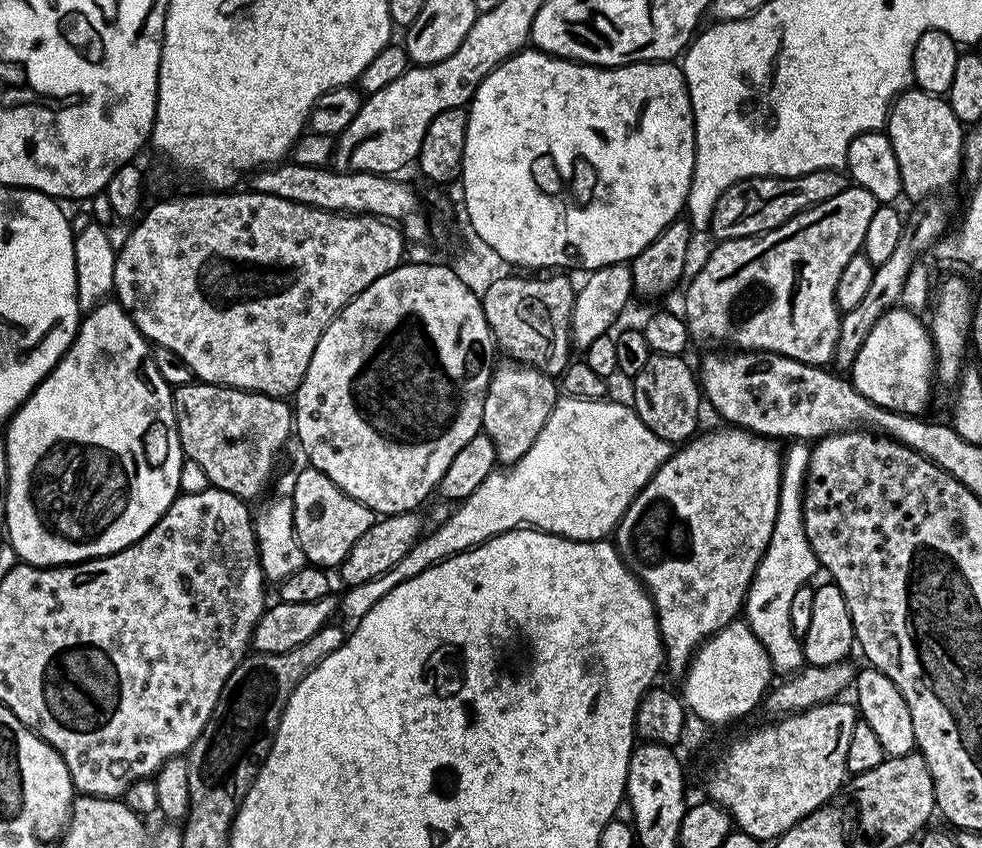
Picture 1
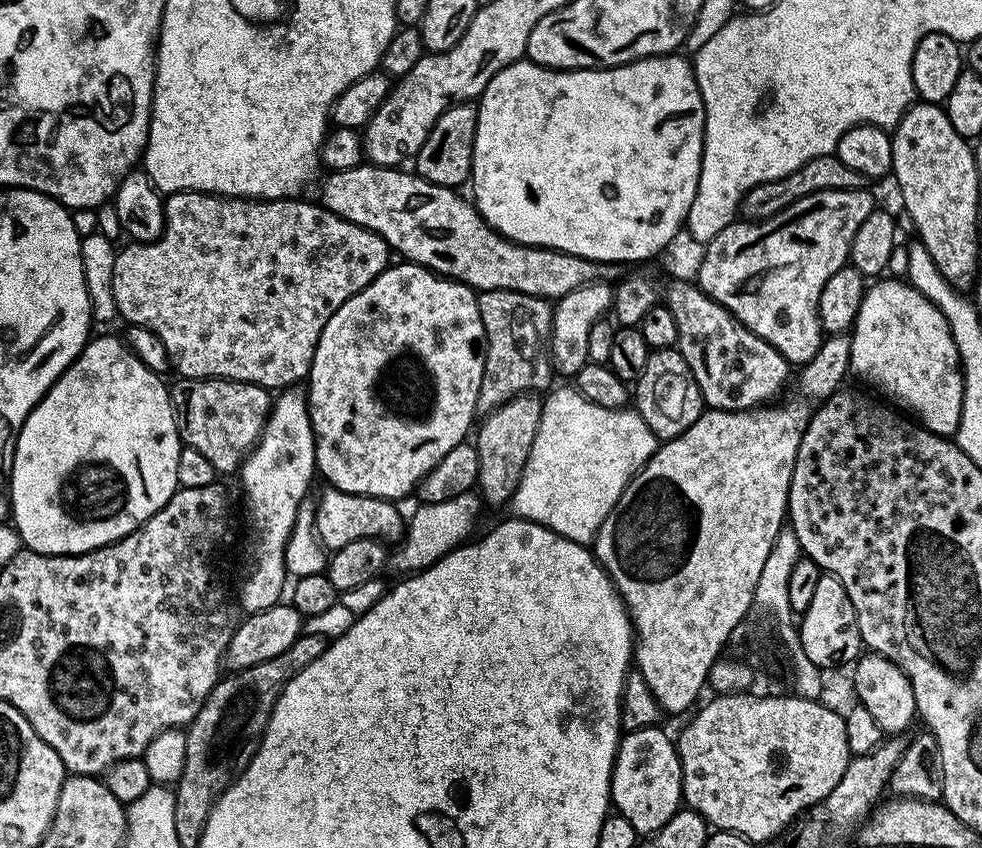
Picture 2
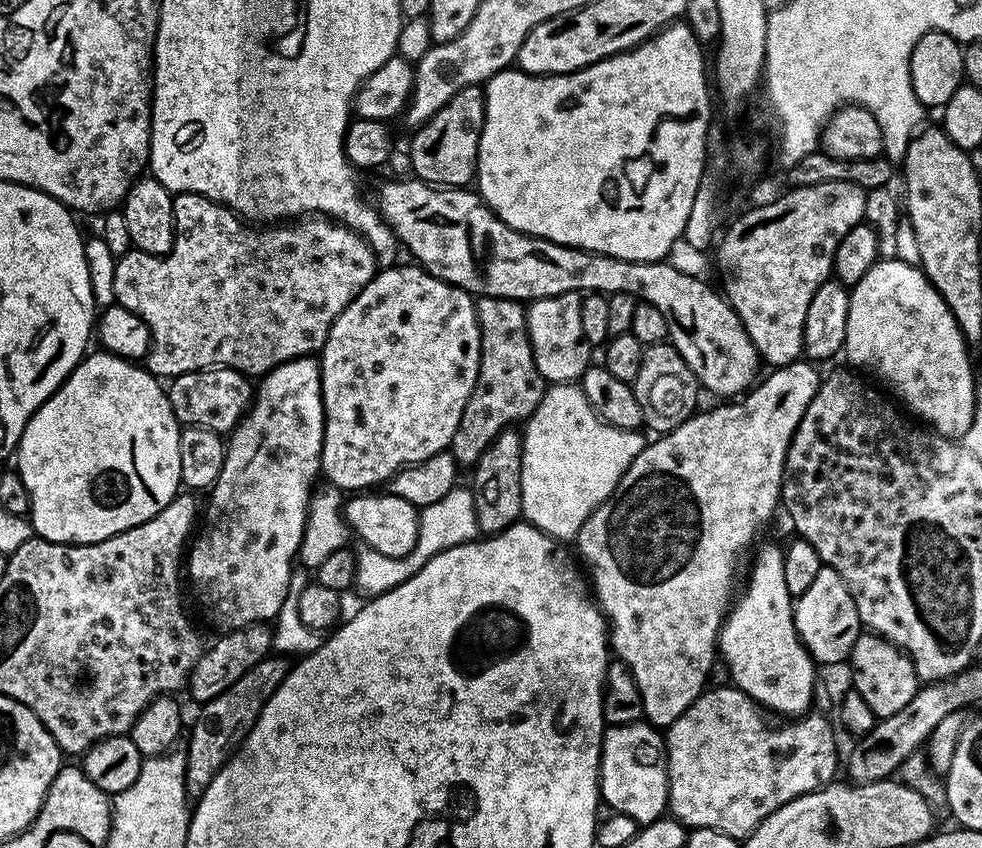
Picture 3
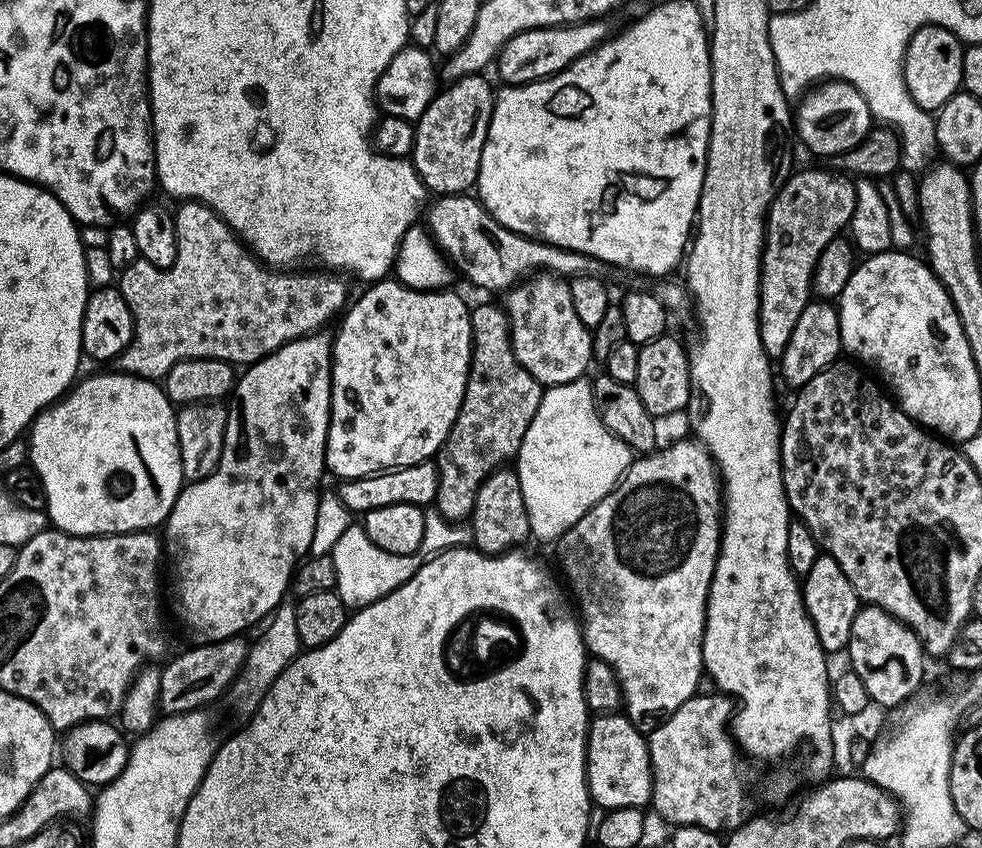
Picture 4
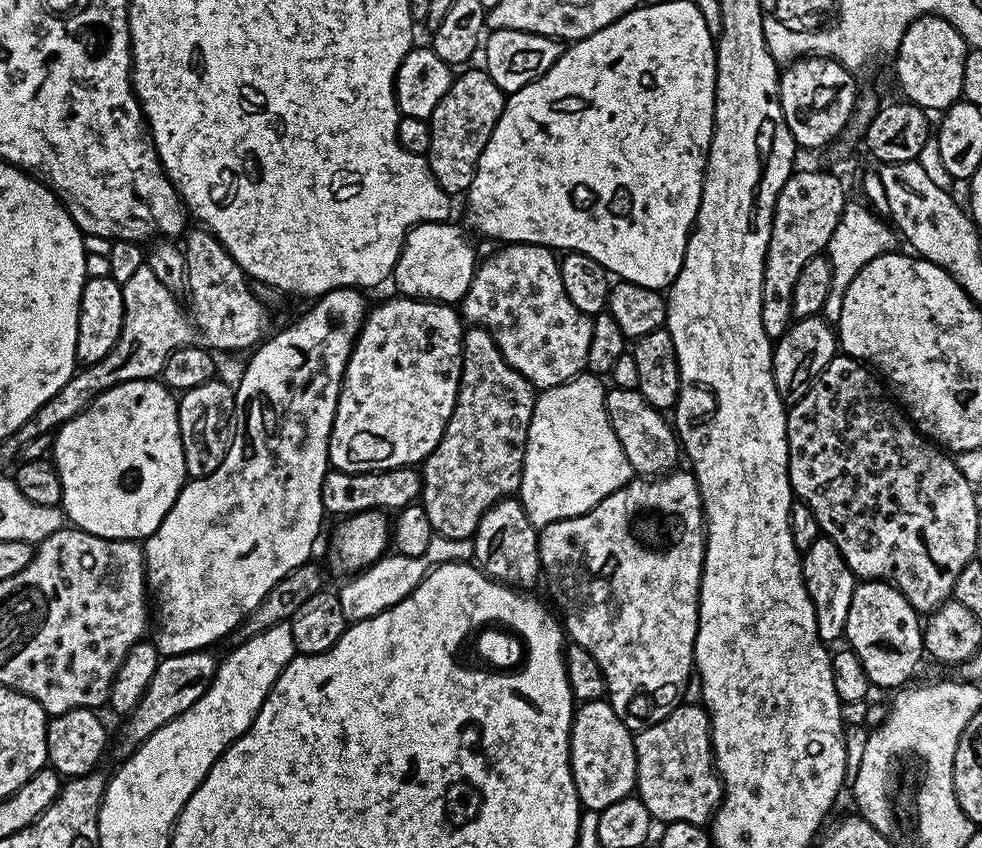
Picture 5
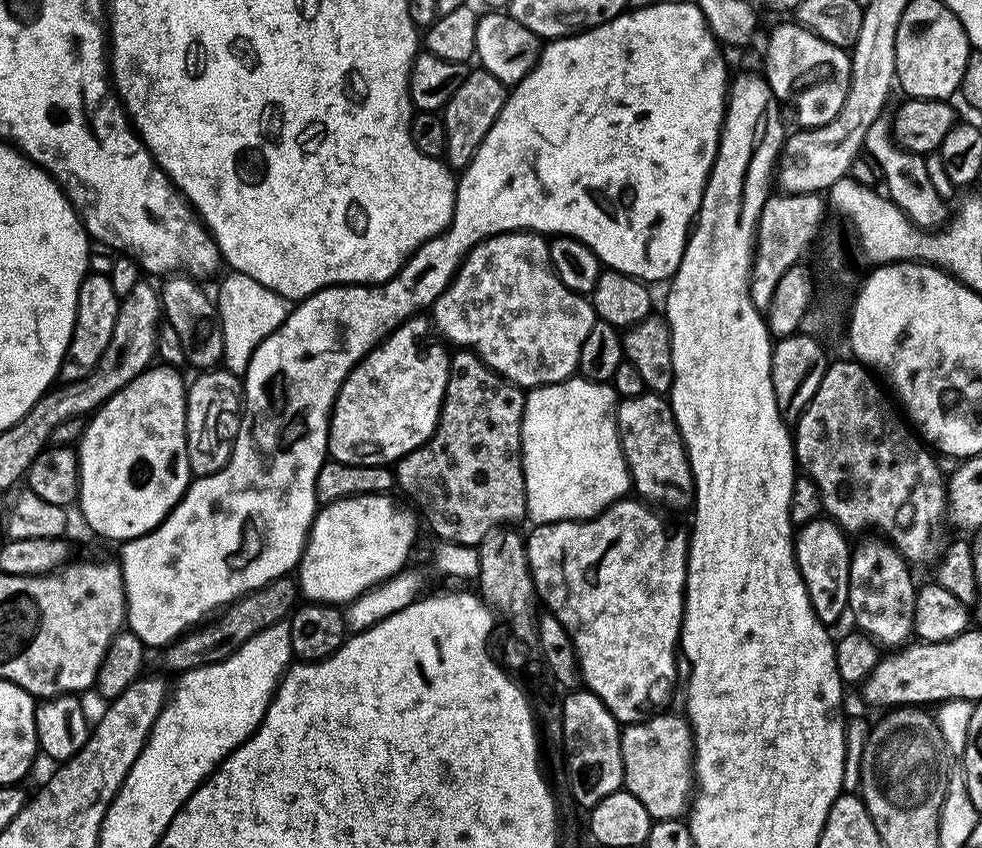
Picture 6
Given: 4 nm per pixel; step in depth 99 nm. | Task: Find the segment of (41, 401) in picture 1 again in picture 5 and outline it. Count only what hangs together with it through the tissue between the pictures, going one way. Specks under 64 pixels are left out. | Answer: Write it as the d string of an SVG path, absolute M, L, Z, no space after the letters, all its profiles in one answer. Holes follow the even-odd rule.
M159 379L151 380L131 380L122 382L102 394L98 394L92 401L83 408L74 418L70 418L66 423L61 424L55 429L52 436L52 451L50 459L58 470L58 478L62 482L62 498L59 507L63 508L64 514L69 525L81 528L83 532L89 532L95 536L101 536L107 540L135 540L143 541L152 536L154 530L166 518L166 514L174 506L178 494L183 490L186 483L188 471L184 461L184 451L182 450L182 434L180 433L180 423L178 422L178 400L171 388Z

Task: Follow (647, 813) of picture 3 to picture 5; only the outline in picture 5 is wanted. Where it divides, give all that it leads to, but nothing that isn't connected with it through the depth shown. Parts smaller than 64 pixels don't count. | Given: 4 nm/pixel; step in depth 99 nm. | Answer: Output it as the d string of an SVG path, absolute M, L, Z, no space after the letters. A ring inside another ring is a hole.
M607 699L580 704L572 714L572 733L570 734L570 766L576 793L581 805L592 814L598 814L606 806L614 806L622 798L636 791L636 742L634 733L614 714Z

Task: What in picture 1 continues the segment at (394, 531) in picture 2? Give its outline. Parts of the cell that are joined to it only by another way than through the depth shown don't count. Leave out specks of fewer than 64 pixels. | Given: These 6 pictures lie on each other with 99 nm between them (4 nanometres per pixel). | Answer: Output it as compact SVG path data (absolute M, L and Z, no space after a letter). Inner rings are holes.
M304 466L292 484L290 495L293 504L293 530L296 540L304 551L307 563L325 570L339 566L350 554L350 546L370 530L374 523L374 513L362 502L350 498L337 484L330 482L326 474L317 468Z

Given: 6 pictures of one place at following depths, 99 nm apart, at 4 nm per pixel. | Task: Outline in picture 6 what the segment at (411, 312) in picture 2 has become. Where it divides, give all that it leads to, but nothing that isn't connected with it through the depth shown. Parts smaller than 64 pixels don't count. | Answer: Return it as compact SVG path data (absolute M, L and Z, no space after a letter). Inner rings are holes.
M423 315L413 316L399 324L382 343L353 366L340 387L332 408L332 419L328 421L328 456L354 466L392 466L406 454L422 447L434 435L440 421L451 361L449 349L437 339L433 325Z

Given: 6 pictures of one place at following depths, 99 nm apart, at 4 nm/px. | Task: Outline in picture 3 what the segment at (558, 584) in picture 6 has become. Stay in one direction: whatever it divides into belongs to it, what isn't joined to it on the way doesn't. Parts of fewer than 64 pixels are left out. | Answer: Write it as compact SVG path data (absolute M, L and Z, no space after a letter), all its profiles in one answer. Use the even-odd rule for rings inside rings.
M804 358L781 368L772 368L768 377L765 375L751 391L735 402L725 403L728 404L725 407L712 408L706 412L702 410L693 413L690 419L674 430L657 435L653 444L652 441L645 443L644 449L638 454L638 458L634 458L634 462L628 467L611 496L592 511L590 518L586 518L582 530L578 530L574 538L574 545L576 544L577 548L575 551L586 569L594 599L600 605L600 611L604 613L604 618L608 622L611 651L615 659L630 666L630 674L634 674L634 682L638 682L644 707L643 719L661 730L670 727L700 697L709 683L707 680L712 672L712 663L715 660L717 663L718 660L720 627L724 625L724 617L728 615L729 607L734 600L732 583L736 580L736 552L744 552L748 547L751 549L756 531L775 514L776 508L778 512L781 507L780 488L784 484L784 463L788 447L798 430L798 422L802 422L802 414L806 414L806 406L810 406L822 379L822 372L816 368L819 367L815 363Z

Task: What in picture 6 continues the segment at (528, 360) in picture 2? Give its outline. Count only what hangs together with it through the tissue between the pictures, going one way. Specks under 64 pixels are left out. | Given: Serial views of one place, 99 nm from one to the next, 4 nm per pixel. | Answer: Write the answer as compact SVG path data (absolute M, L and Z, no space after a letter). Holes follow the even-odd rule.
M456 350L451 353L451 358L444 405L436 432L418 450L396 461L394 480L418 509L423 523L425 520L432 527L433 534L440 536L436 538L450 544L479 546L486 534L496 528L519 525L519 520L523 521L528 514L524 458L520 454L526 392L520 385L511 384L507 378L486 366L476 352Z

